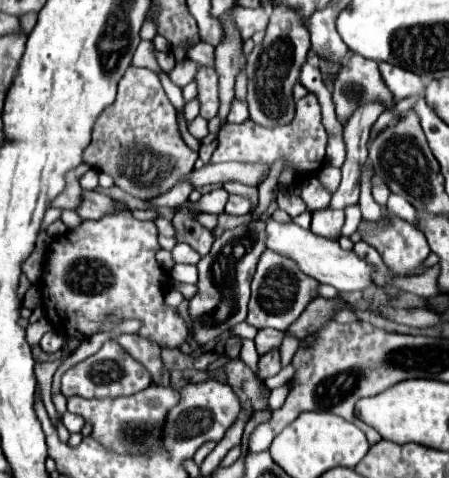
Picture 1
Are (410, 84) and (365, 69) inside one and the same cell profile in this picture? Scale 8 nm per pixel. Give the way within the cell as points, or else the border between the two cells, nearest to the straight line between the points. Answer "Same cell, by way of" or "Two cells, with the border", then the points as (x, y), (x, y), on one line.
Two cells, with the border (379, 62), (382, 79), (396, 96), (397, 100)

